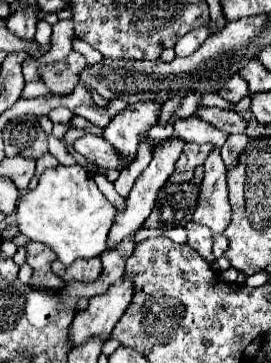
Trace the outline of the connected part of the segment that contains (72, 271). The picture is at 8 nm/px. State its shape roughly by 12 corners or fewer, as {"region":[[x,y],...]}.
{"region":[[79,258],[71,266],[59,260],[51,270],[65,282],[93,282],[101,276],[101,260]]}

